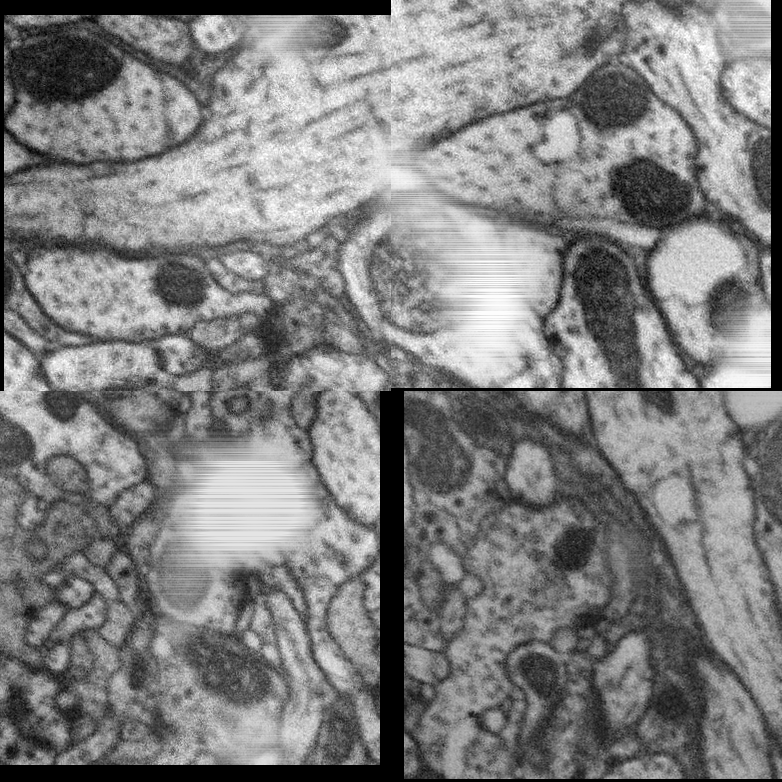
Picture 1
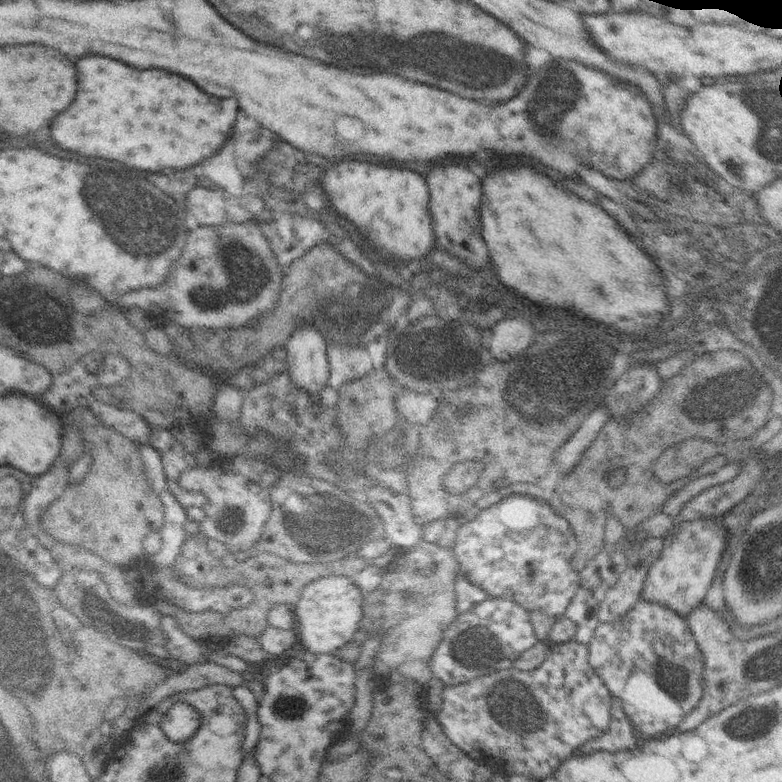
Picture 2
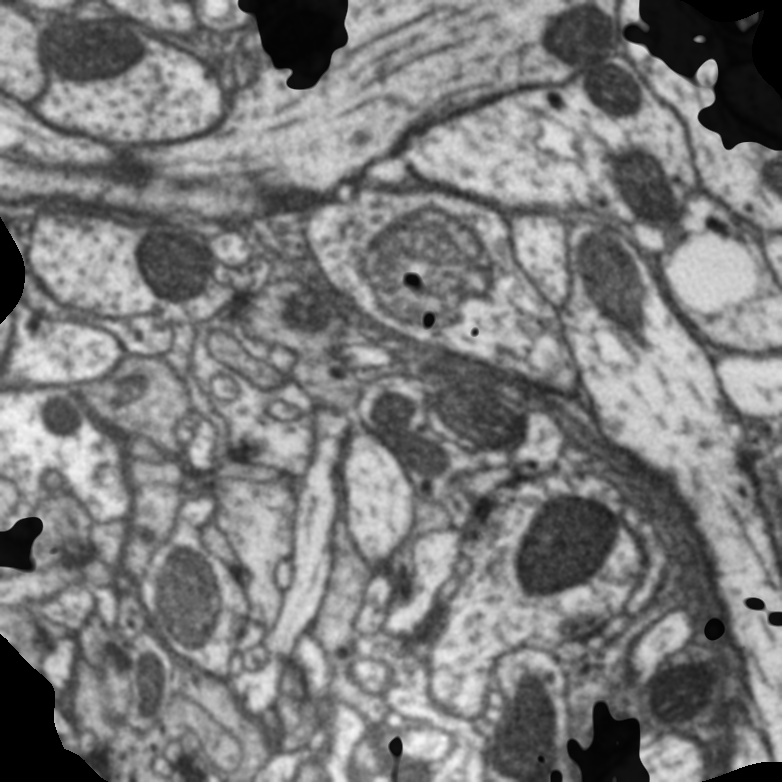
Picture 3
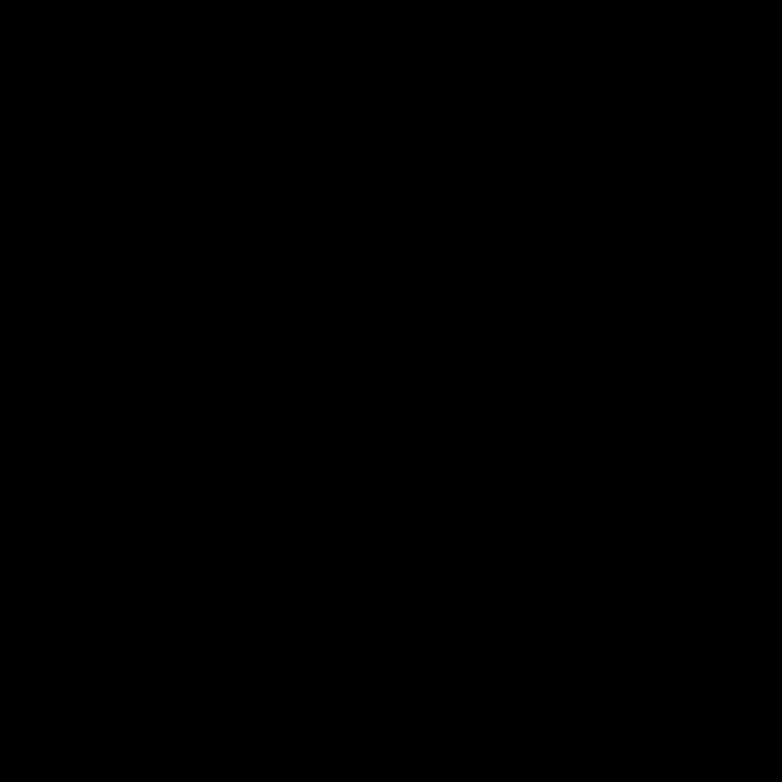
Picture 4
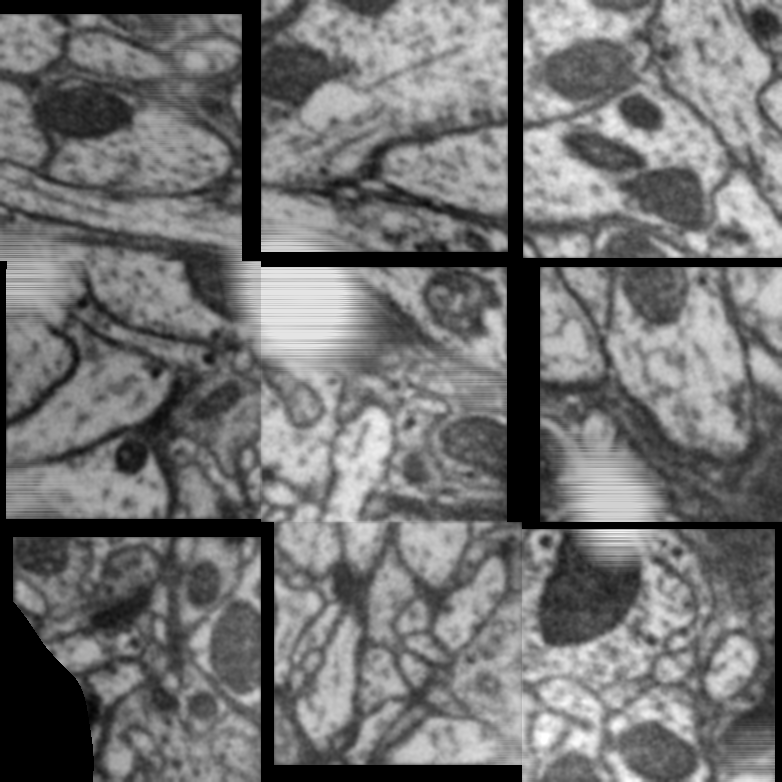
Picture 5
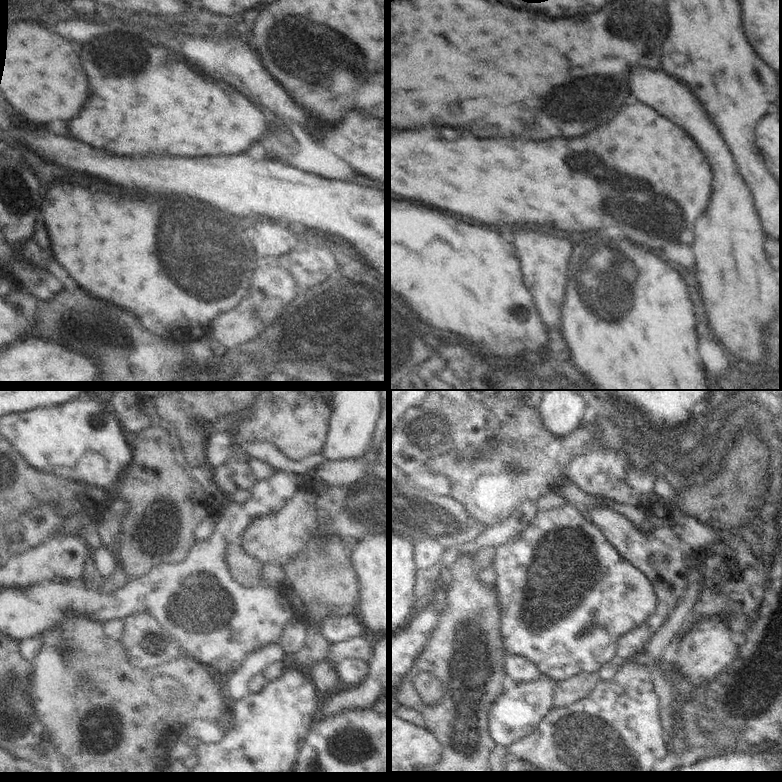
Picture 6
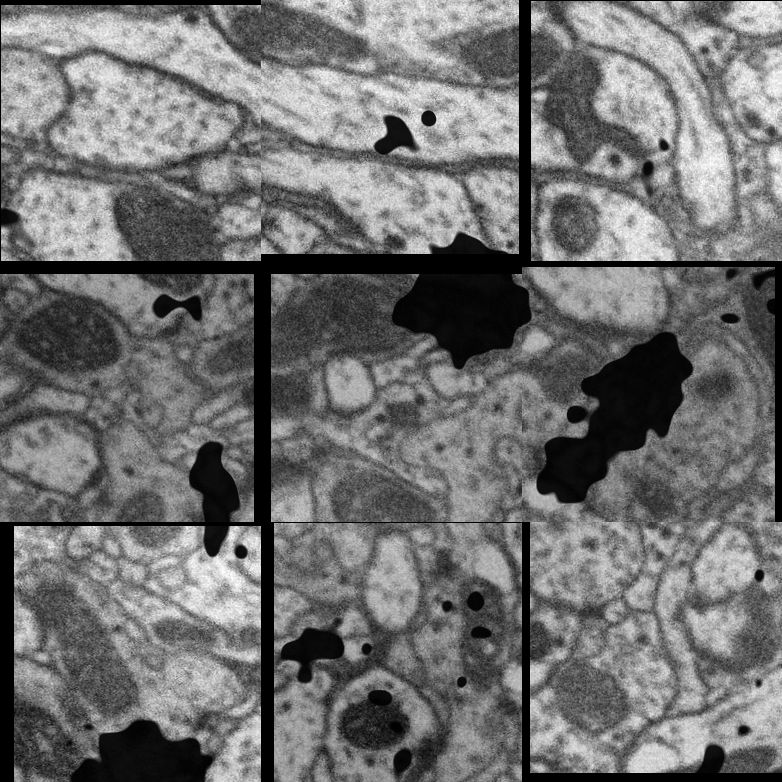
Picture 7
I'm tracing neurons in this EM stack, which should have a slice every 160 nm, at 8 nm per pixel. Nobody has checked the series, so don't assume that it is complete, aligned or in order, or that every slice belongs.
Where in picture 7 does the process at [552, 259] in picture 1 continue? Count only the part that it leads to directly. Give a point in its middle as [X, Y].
[501, 195]

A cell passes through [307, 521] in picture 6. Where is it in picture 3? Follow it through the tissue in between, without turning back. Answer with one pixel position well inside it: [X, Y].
[259, 517]

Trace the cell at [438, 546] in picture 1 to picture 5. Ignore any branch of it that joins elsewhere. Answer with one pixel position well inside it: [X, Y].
[462, 612]

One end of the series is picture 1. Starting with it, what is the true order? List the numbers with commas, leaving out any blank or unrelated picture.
1, 3, 5, 6, 7, 2

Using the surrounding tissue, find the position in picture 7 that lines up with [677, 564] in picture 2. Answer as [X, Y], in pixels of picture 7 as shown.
[732, 529]

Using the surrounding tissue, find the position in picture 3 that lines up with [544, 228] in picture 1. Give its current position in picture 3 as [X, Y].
[557, 230]

